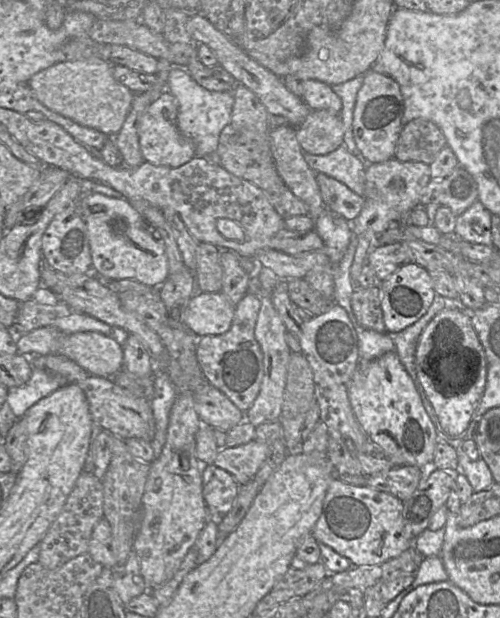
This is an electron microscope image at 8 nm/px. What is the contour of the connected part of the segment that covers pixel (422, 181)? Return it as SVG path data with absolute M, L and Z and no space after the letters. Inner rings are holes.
M394 157L367 165L364 183L365 202L358 217L348 221L351 222L351 231L357 236L366 231L372 231L376 235L382 234L420 204L421 195L431 179L430 166L422 162L401 162Z

